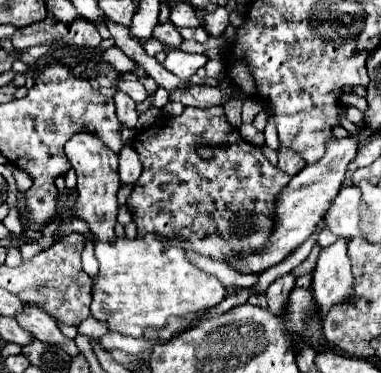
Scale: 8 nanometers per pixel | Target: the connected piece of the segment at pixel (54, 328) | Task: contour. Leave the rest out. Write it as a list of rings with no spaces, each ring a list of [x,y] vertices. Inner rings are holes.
[[[24,305],[24,313],[18,315],[16,321],[18,321],[26,331],[34,333],[36,339],[46,341],[46,343],[52,343],[52,345],[56,345],[56,347],[62,347],[62,349],[64,349],[68,355],[72,355],[72,357],[74,357],[74,355],[80,355],[80,349],[76,347],[74,339],[64,337],[64,335],[60,333],[54,317],[46,315],[44,311],[38,311],[36,307]]]

